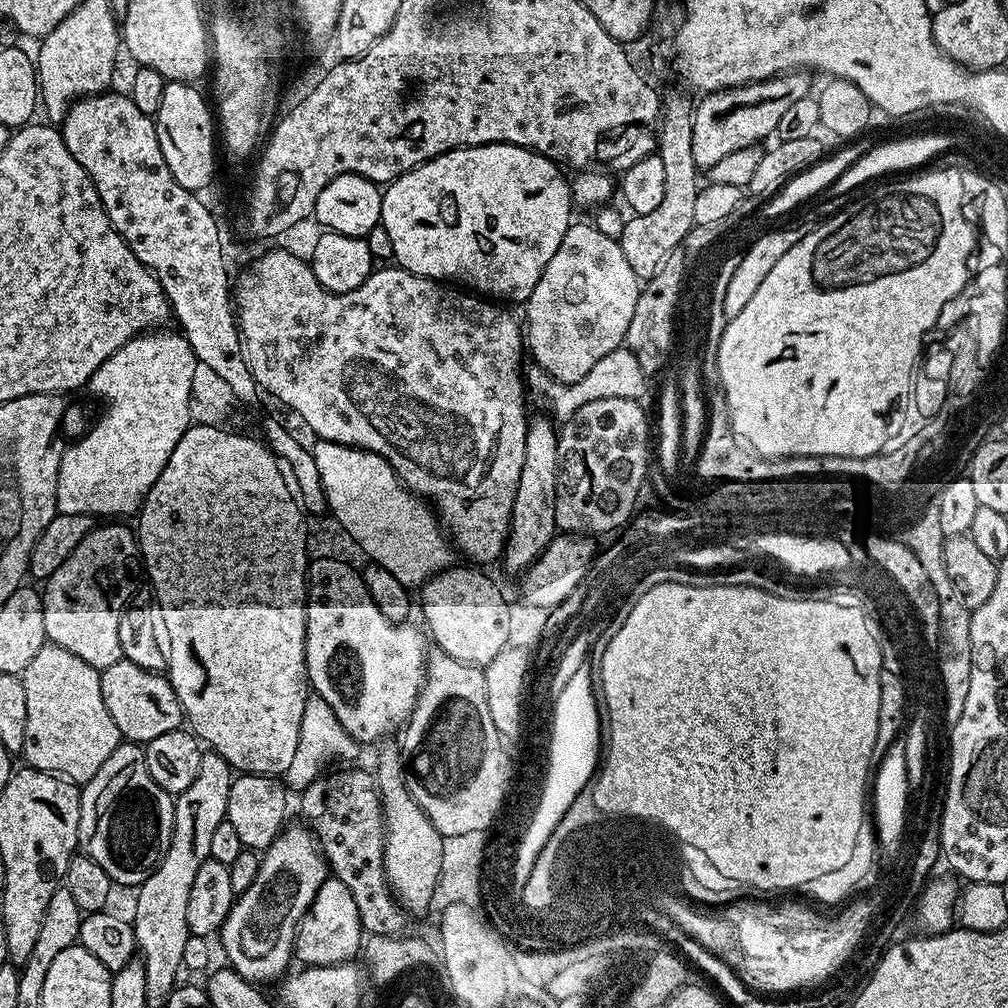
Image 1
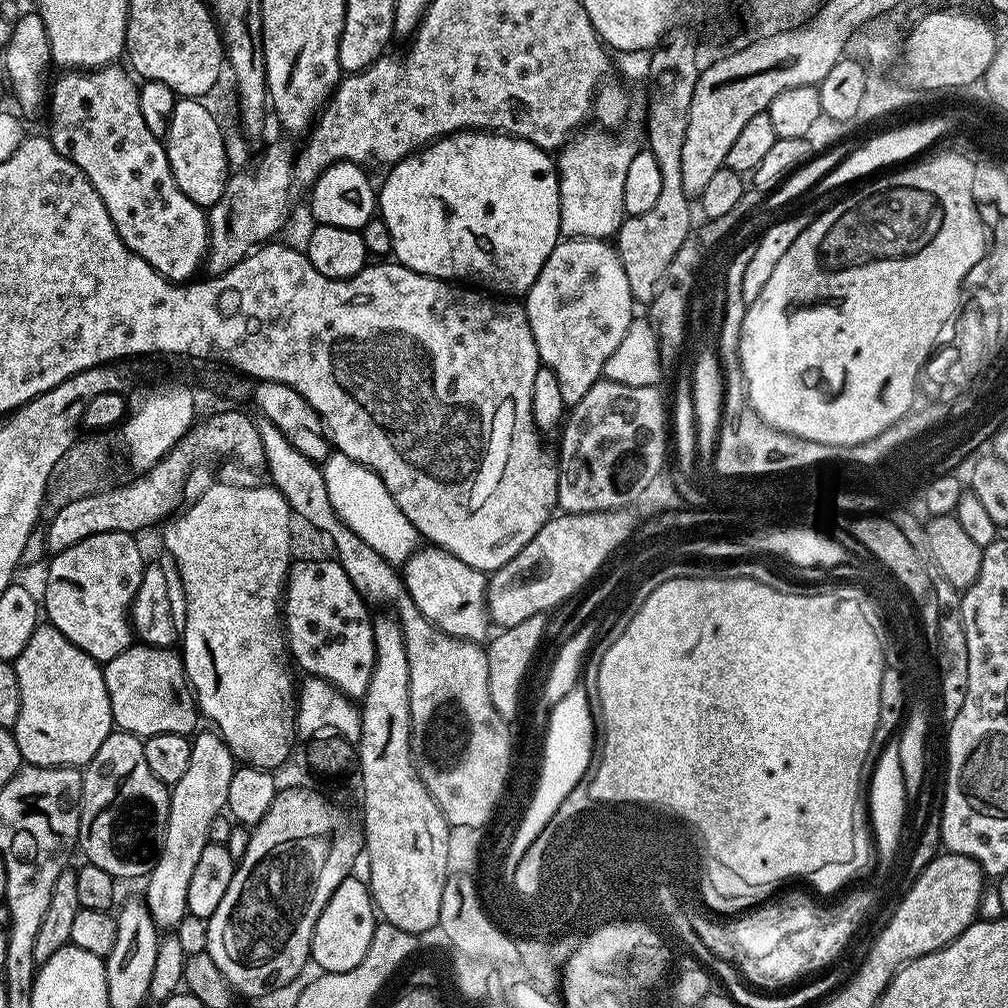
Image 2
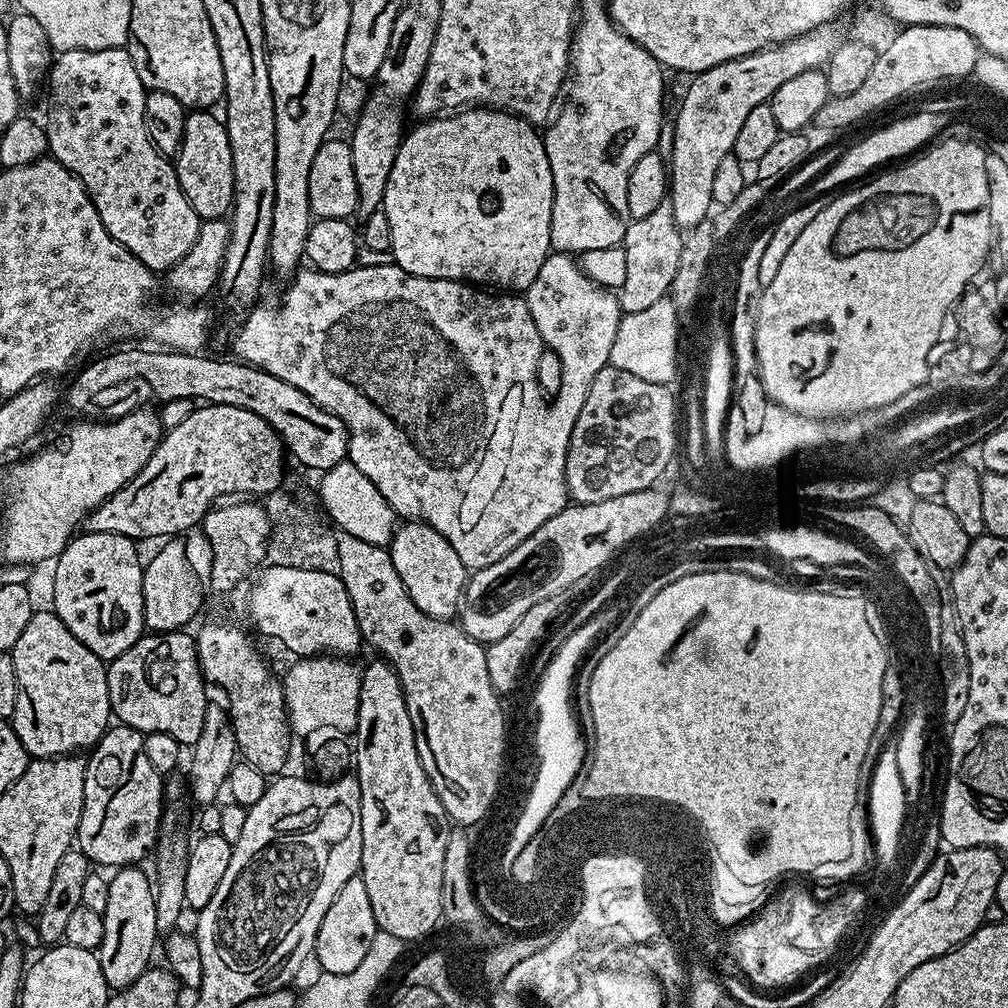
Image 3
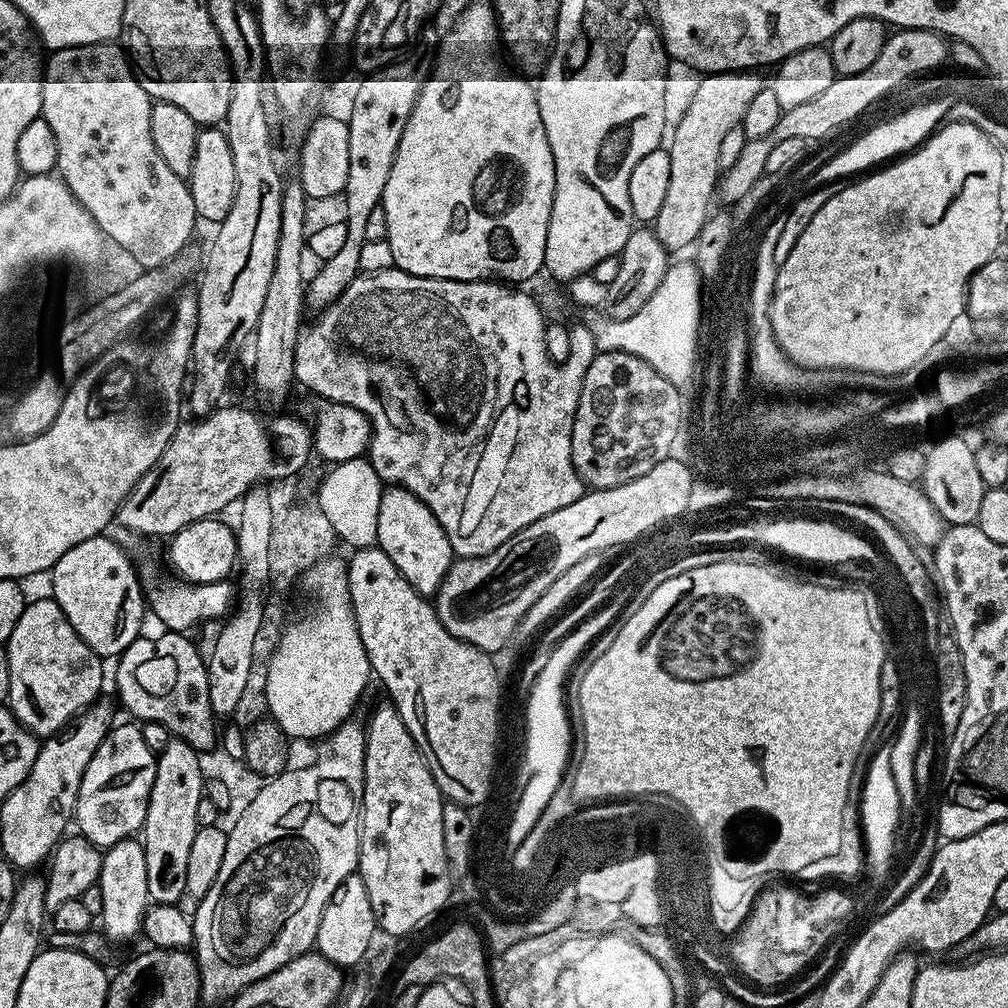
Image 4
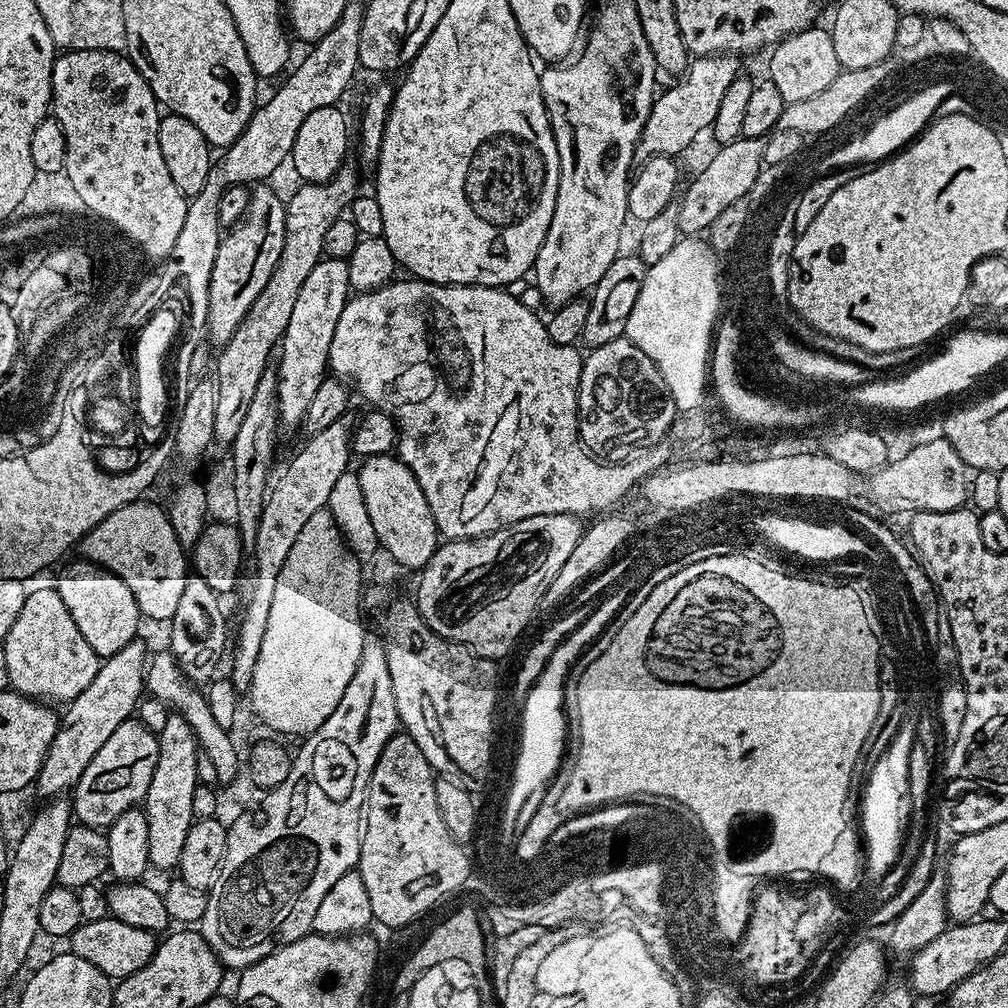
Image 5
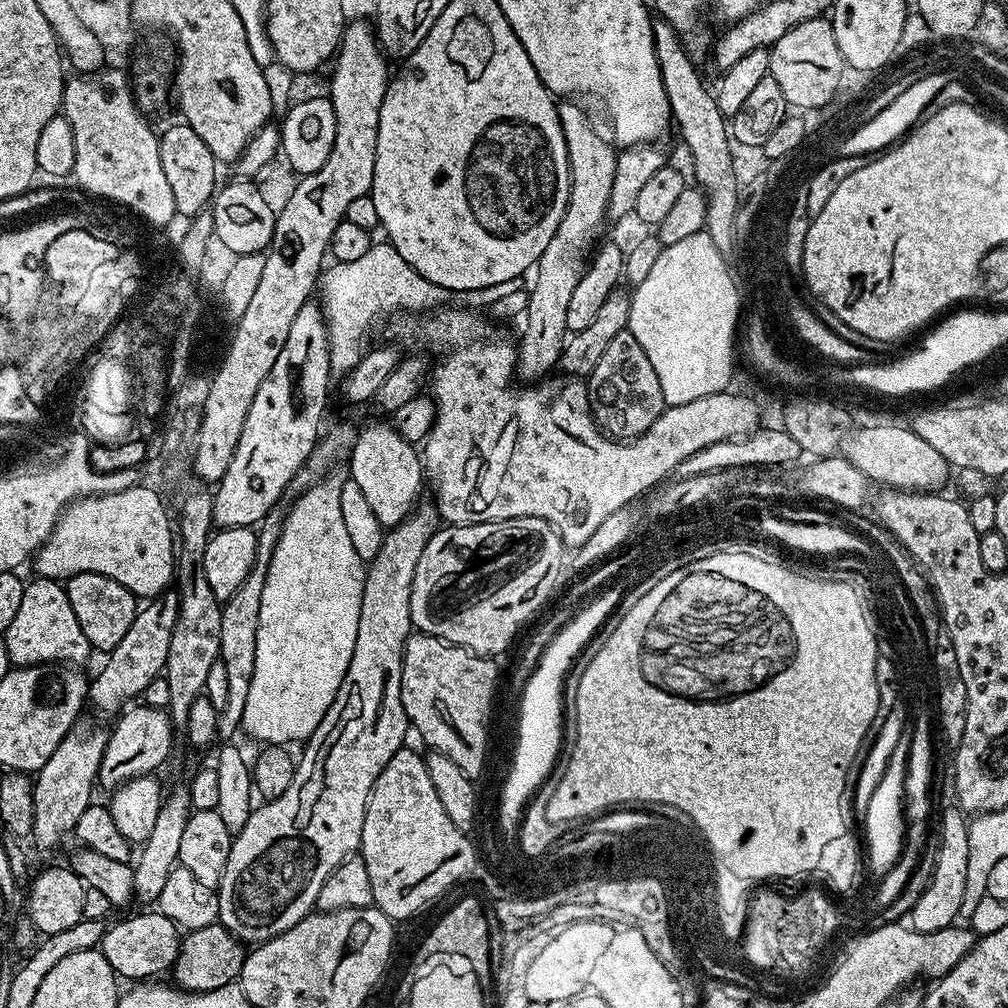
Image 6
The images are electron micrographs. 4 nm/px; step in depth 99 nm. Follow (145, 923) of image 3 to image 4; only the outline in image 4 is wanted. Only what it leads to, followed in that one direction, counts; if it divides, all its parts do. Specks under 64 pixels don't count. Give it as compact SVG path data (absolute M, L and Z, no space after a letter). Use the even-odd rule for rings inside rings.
M129 838L118 842L103 853L104 861L100 867L98 885L102 892L102 910L104 920L102 932L109 941L132 940L141 931L144 913L150 907L148 887L146 886L146 854L139 839Z

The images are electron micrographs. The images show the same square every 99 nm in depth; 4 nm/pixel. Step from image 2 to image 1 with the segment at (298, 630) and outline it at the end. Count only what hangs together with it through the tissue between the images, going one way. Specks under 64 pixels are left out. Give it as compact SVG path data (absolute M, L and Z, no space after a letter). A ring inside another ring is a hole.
M331 561L316 564L312 569L312 580L313 589L308 593L306 606L304 643L308 683L311 691L321 696L330 710L334 710L346 734L353 736L361 746L368 746L388 735L392 728L399 729L408 723L408 717L416 706L416 699L420 697L420 689L424 687L424 673L430 651L429 645L424 645L425 633L420 633L412 622L390 622L386 614L382 614L382 610L374 606L370 590L360 585L362 580L352 575L343 564Z

